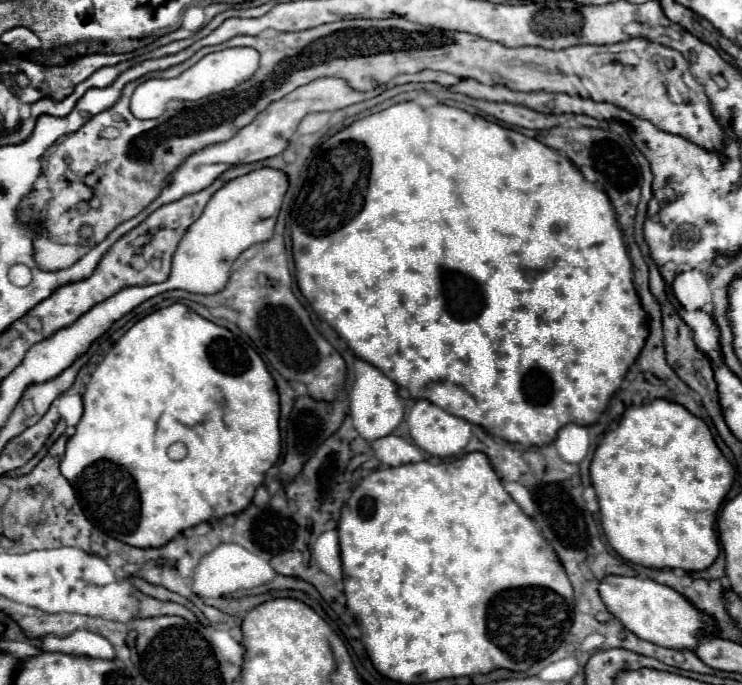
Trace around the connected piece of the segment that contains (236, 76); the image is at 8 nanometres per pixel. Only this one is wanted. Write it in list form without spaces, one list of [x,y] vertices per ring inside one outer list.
[[[228,48],[222,52],[208,54],[176,78],[170,80],[152,78],[142,82],[132,94],[132,112],[164,112],[170,100],[200,100],[210,94],[232,90],[244,80],[248,80],[248,76],[252,76],[258,66],[260,66],[260,54],[252,48]]]

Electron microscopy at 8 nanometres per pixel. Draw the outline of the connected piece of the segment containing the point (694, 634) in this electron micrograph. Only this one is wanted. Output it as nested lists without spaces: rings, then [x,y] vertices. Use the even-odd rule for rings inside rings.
[[[608,574],[600,582],[598,592],[610,614],[614,614],[630,632],[652,644],[676,650],[692,650],[698,644],[698,636],[712,630],[712,620],[708,620],[708,616],[700,616],[700,612],[696,612],[696,608],[692,608],[692,604],[688,604],[684,596],[650,578]]]

